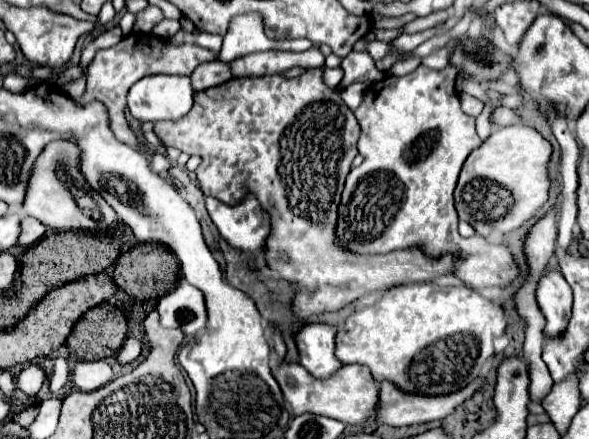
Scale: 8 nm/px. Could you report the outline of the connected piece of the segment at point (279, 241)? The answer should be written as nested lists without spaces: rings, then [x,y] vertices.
[[[308,69],[304,75],[294,79],[284,75],[230,79],[222,85],[196,93],[190,113],[182,119],[156,121],[154,133],[166,149],[176,147],[182,153],[202,157],[196,177],[204,195],[216,197],[228,205],[238,205],[246,195],[254,195],[260,201],[260,207],[270,217],[266,267],[274,271],[278,279],[290,283],[296,291],[292,299],[292,313],[298,321],[306,321],[312,315],[328,311],[340,311],[358,297],[384,291],[392,285],[432,281],[440,275],[452,275],[456,269],[456,257],[452,253],[430,259],[422,247],[408,247],[390,253],[362,255],[340,245],[336,237],[338,205],[352,159],[358,155],[360,125],[346,103],[342,103],[340,95],[322,83],[320,69]]]

